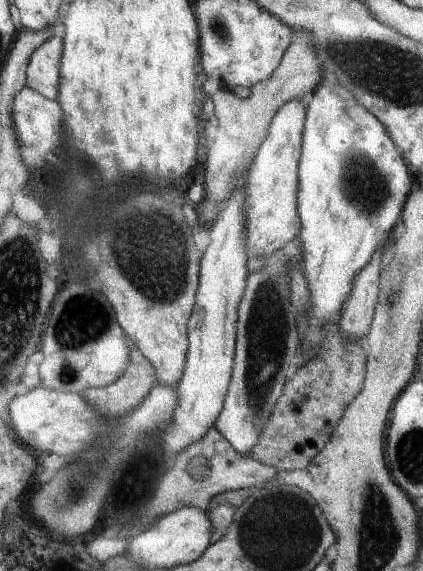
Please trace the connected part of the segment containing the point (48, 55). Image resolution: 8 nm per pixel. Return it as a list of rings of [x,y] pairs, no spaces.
[[[58,34],[35,51],[28,66],[27,86],[55,101],[59,97],[63,49],[64,40]]]

